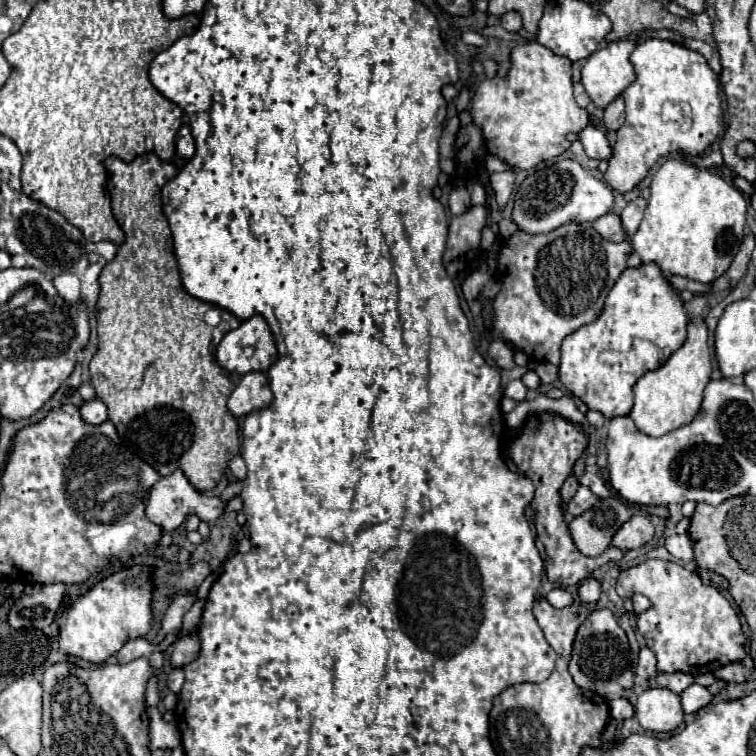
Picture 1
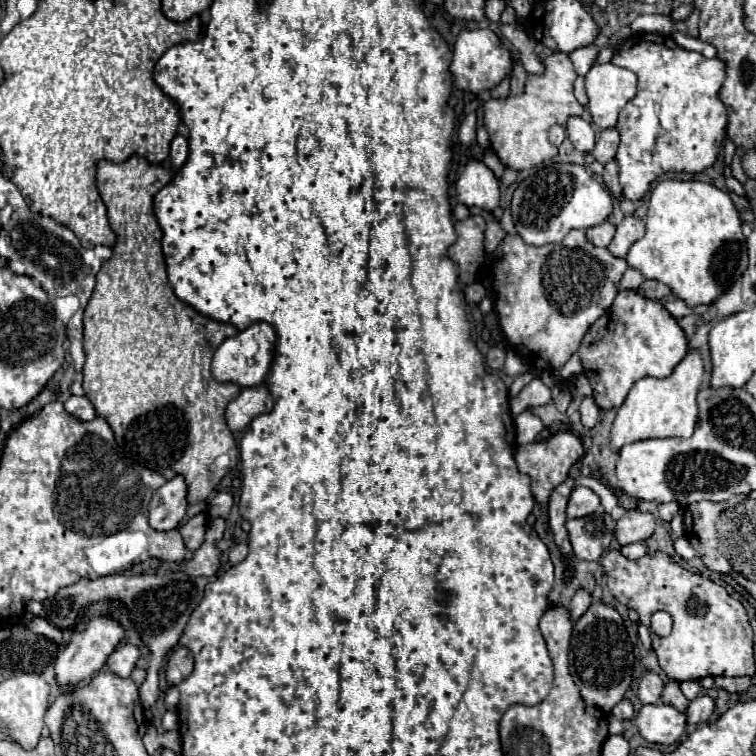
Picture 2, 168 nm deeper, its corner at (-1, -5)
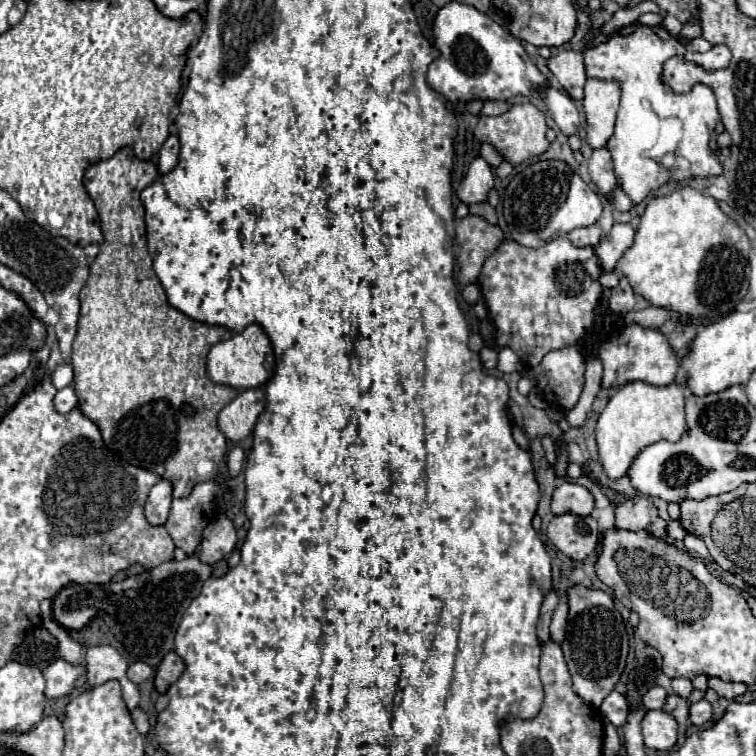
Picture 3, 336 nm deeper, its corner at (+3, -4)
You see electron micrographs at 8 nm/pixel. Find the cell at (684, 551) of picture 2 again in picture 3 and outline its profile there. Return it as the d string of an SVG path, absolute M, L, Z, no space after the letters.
M688 534L688 536L684 538L684 546L686 546L686 550L688 550L690 554L696 554L696 556L700 556L700 558L706 558L706 556L708 556L706 542L704 542L700 536L696 536L696 534Z

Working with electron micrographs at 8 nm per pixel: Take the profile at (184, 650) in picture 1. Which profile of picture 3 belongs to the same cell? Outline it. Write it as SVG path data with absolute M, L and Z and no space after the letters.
M170 652L164 656L164 660L160 662L158 670L156 670L156 680L154 686L160 694L164 694L184 672L184 662L176 652Z

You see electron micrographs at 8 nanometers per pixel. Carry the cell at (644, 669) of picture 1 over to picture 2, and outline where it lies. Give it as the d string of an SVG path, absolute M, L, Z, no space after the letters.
M646 671L646 675L640 681L640 689L638 689L640 701L642 703L658 703L662 687L664 687L664 683L662 683L660 675L654 671Z

